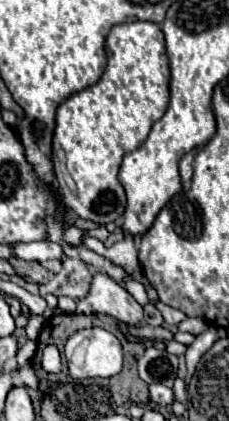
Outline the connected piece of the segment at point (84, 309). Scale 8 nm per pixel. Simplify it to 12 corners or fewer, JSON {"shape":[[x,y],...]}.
{"shape":[[105,273],[93,277],[77,313],[143,325],[143,307]]}

